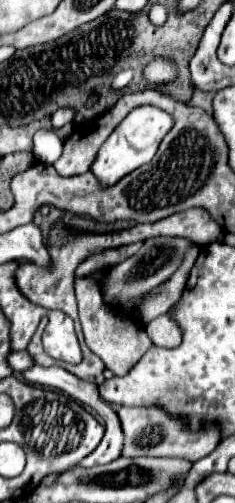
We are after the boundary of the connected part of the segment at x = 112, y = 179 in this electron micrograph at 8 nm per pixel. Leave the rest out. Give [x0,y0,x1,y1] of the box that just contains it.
[90,106,174,188]

